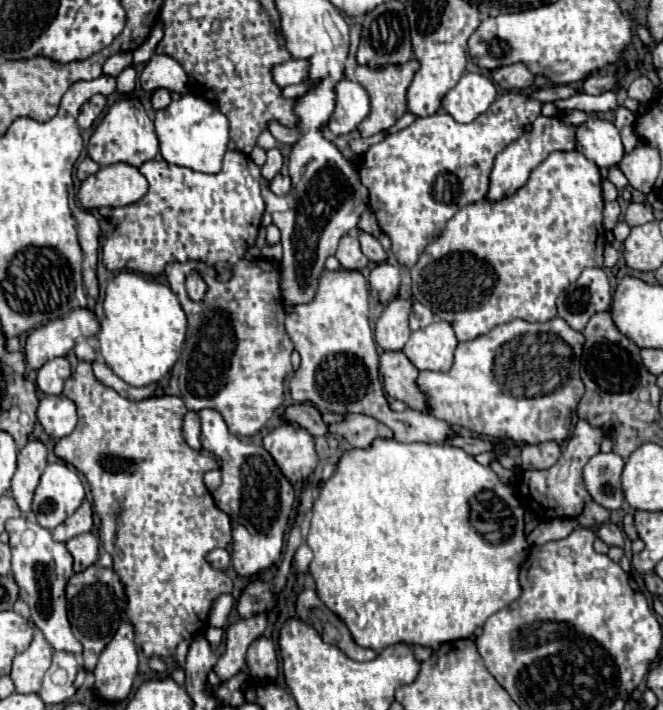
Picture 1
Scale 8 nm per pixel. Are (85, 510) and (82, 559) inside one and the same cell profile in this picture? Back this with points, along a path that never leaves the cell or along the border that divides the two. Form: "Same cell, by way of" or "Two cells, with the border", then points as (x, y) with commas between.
Two cells, with the border (66, 543), (68, 542), (68, 540), (71, 540), (74, 536), (79, 536), (80, 534), (85, 534), (86, 532), (94, 532)

